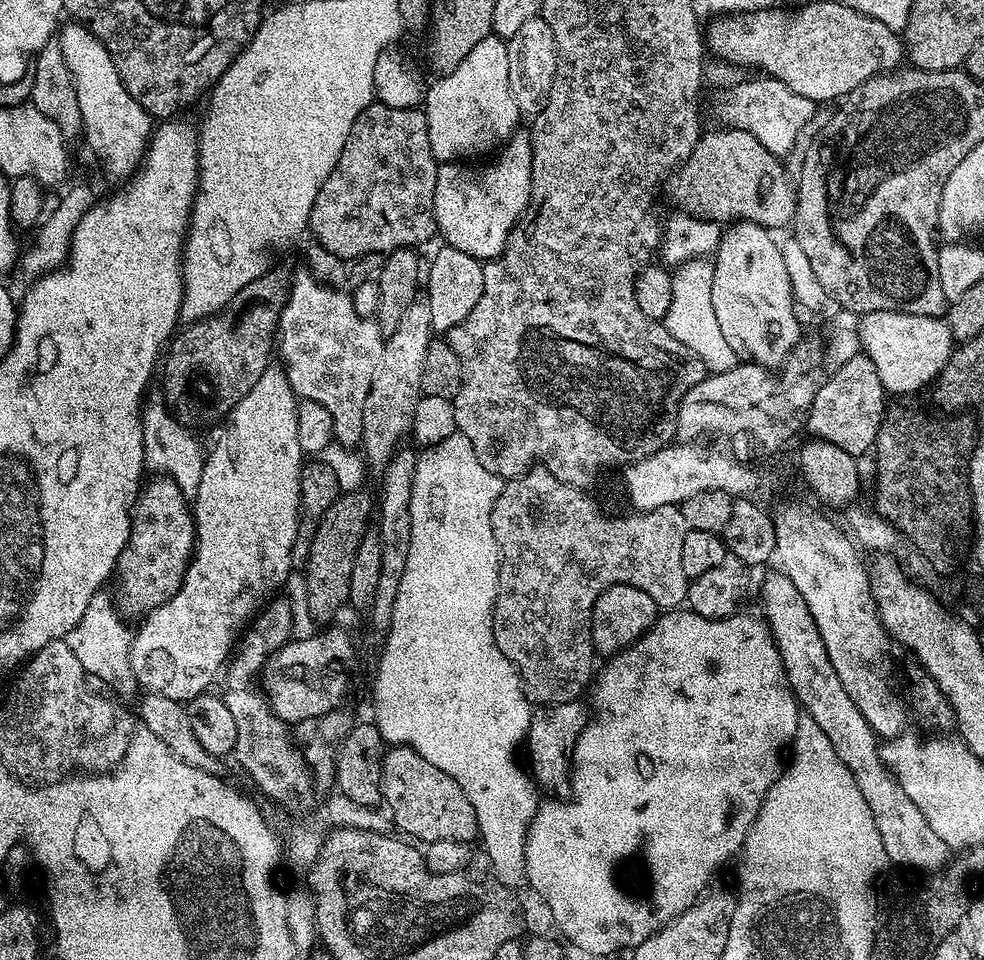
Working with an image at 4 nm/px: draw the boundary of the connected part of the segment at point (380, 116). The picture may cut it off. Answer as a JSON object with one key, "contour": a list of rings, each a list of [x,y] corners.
{"contour":[[[373,102],[350,126],[346,146],[314,198],[307,231],[316,244],[308,248],[308,264],[317,280],[341,290],[353,290],[379,273],[385,256],[396,248],[416,248],[437,235],[434,190],[438,161],[427,138],[427,120],[419,107],[398,109]]]}

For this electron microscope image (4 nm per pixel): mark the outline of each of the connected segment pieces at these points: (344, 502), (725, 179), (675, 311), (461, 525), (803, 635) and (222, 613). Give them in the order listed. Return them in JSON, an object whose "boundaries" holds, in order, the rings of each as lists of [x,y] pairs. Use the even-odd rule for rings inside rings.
{"boundaries":[[[[361,490],[359,492],[344,492],[337,496],[336,501],[327,508],[323,516],[315,521],[314,528],[316,528],[316,533],[311,533],[306,553],[308,565],[304,568],[304,588],[308,591],[308,612],[320,623],[320,626],[335,621],[332,619],[335,618],[336,611],[348,604],[350,574],[354,570],[354,554],[358,554],[358,546],[362,542],[362,538],[370,531],[368,519],[371,516],[373,519],[374,496],[373,494],[371,496],[368,490]]],[[[731,126],[723,130],[701,135],[690,158],[668,177],[666,196],[668,192],[681,213],[715,220],[721,226],[749,220],[769,230],[786,227],[796,212],[798,216],[798,188],[784,169],[785,161],[770,154],[754,134]]],[[[701,258],[680,265],[672,272],[674,282],[674,299],[670,310],[663,320],[663,325],[682,346],[686,346],[703,362],[709,373],[725,372],[735,368],[738,363],[736,351],[726,342],[718,318],[714,314],[714,263],[711,259]]],[[[457,431],[450,438],[437,444],[427,445],[417,455],[414,486],[410,494],[410,554],[406,557],[406,570],[402,573],[402,582],[398,586],[398,598],[394,598],[392,621],[383,637],[384,649],[381,650],[380,661],[376,664],[376,681],[372,684],[372,712],[376,715],[374,723],[385,745],[413,748],[415,752],[422,754],[422,758],[426,758],[426,762],[430,762],[430,766],[438,766],[442,774],[450,774],[450,778],[454,778],[454,782],[462,786],[466,798],[470,798],[470,806],[474,806],[474,814],[478,818],[478,840],[479,843],[484,843],[488,864],[496,875],[493,876],[495,883],[516,890],[519,889],[519,884],[525,883],[527,877],[526,834],[530,822],[536,817],[538,799],[536,800],[537,789],[531,775],[522,767],[521,761],[520,764],[516,761],[516,751],[519,748],[521,751],[528,734],[534,705],[524,692],[524,684],[520,681],[518,670],[510,662],[510,658],[506,658],[506,654],[498,650],[492,633],[492,607],[496,601],[496,583],[500,573],[500,547],[494,538],[492,511],[504,485],[505,481],[501,477],[486,470],[486,466],[478,462],[478,454],[474,454],[470,438],[466,438],[461,432]]],[[[773,570],[760,588],[760,600],[764,603],[762,615],[768,621],[780,651],[784,673],[792,693],[796,695],[796,702],[810,718],[814,718],[814,722],[818,722],[822,734],[830,738],[830,746],[834,746],[838,758],[850,770],[854,782],[858,782],[858,788],[862,790],[878,826],[885,857],[891,863],[893,860],[916,872],[939,873],[949,863],[949,846],[942,842],[942,838],[938,838],[934,826],[926,822],[926,814],[922,814],[922,810],[910,802],[902,786],[898,786],[892,772],[884,764],[878,737],[866,718],[862,718],[858,706],[854,706],[850,694],[846,694],[846,686],[842,686],[838,674],[834,674],[834,666],[830,666],[830,658],[818,634],[818,626],[814,626],[814,618],[806,602],[802,602],[798,586],[794,586],[794,582],[790,582],[790,578],[783,572]]],[[[269,366],[254,383],[250,394],[232,409],[232,425],[217,438],[212,452],[210,448],[207,453],[201,481],[194,490],[198,537],[194,559],[184,572],[179,590],[165,604],[143,617],[141,624],[144,625],[136,628],[132,636],[129,662],[135,683],[141,684],[145,693],[187,702],[209,691],[213,687],[212,679],[221,675],[226,661],[233,655],[238,633],[287,582],[296,537],[301,531],[300,469],[306,463],[306,454],[298,442],[297,407],[298,397],[292,391],[288,373]]]]}

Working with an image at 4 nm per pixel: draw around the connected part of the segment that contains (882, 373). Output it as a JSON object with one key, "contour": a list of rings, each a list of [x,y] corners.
{"contour":[[[865,312],[860,317],[860,342],[859,347],[862,349],[863,355],[870,358],[870,362],[878,370],[878,378],[882,382],[885,393],[896,396],[904,396],[907,392],[916,392],[919,388],[927,389],[929,385],[935,381],[936,377],[940,375],[940,371],[946,366],[948,359],[952,357],[954,351],[954,341],[952,339],[952,332],[948,328],[947,319],[938,316],[919,316],[918,314],[902,314],[901,312]]]}

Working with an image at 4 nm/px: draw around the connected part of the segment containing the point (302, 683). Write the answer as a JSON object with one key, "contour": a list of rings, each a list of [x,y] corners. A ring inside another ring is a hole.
{"contour":[[[336,626],[325,627],[317,636],[305,640],[289,640],[264,665],[262,691],[268,697],[272,713],[289,725],[295,726],[299,720],[315,721],[320,717],[320,704],[328,710],[328,704],[336,696],[345,699],[344,680],[350,679],[356,668],[356,648],[342,629],[332,627]]]}

